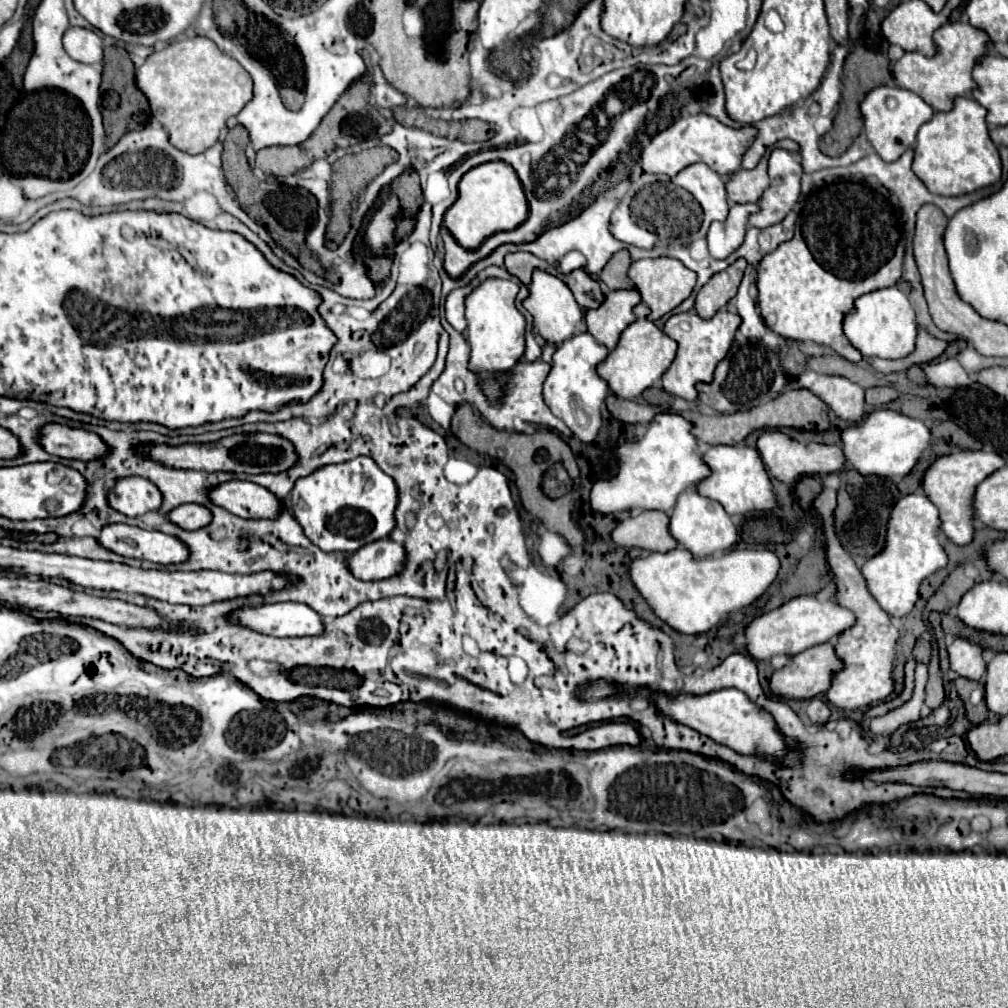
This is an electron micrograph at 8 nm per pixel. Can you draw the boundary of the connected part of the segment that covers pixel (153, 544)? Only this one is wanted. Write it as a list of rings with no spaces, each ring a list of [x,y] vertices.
[[[122,523],[104,527],[98,541],[118,555],[148,559],[160,565],[180,565],[190,557],[188,545],[174,535]]]

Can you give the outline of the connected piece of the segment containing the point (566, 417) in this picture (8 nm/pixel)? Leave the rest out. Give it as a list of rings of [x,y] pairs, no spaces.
[[[580,333],[558,345],[552,371],[544,381],[544,401],[552,413],[584,443],[592,443],[602,427],[600,407],[608,397],[608,383],[596,375],[596,367],[608,357],[608,349],[598,345],[590,333]]]

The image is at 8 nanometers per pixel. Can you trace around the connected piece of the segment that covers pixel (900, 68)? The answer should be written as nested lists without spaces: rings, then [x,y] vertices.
[[[947,22],[935,31],[933,39],[941,40],[941,50],[938,49],[934,57],[926,57],[922,53],[904,53],[904,57],[894,63],[892,73],[898,87],[920,95],[928,105],[934,107],[934,111],[950,111],[956,97],[964,97],[976,89],[972,69],[992,51],[992,45],[990,37],[970,23]]]

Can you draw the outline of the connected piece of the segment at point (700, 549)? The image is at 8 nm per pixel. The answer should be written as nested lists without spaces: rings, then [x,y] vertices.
[[[688,489],[678,497],[678,503],[670,515],[670,533],[694,557],[708,557],[716,551],[728,551],[738,539],[738,531],[724,507],[718,501],[702,497],[696,489]]]

